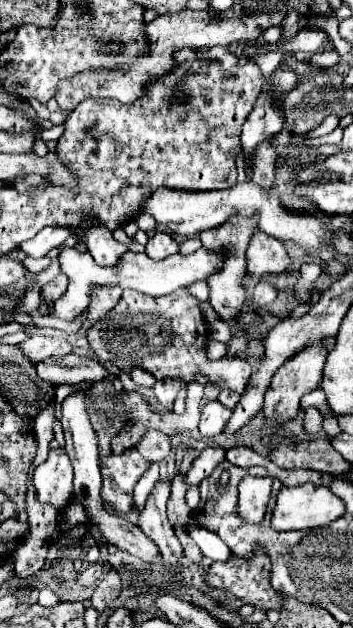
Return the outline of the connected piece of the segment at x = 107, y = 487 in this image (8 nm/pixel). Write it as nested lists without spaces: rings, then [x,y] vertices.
[[[125,450],[123,454],[109,454],[101,462],[103,504],[117,512],[135,510],[133,488],[137,480],[149,470],[149,462],[137,450]]]

